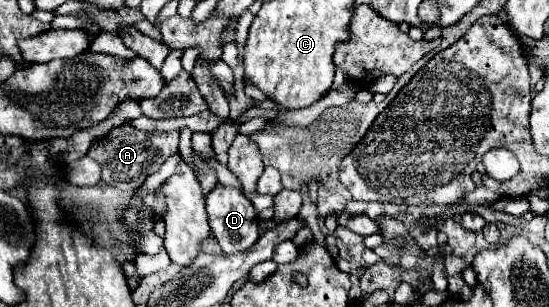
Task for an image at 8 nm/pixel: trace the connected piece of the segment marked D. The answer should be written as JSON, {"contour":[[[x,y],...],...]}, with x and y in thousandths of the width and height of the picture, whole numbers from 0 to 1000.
{"contour":[[[397,599],[397,612],[390,612],[390,625],[383,625],[383,638],[375,645],[375,691],[379,691],[386,769],[397,782],[397,795],[404,801],[404,821],[412,834],[452,814],[474,769],[470,697],[463,684],[459,658],[434,612],[412,612],[412,606]]]}

